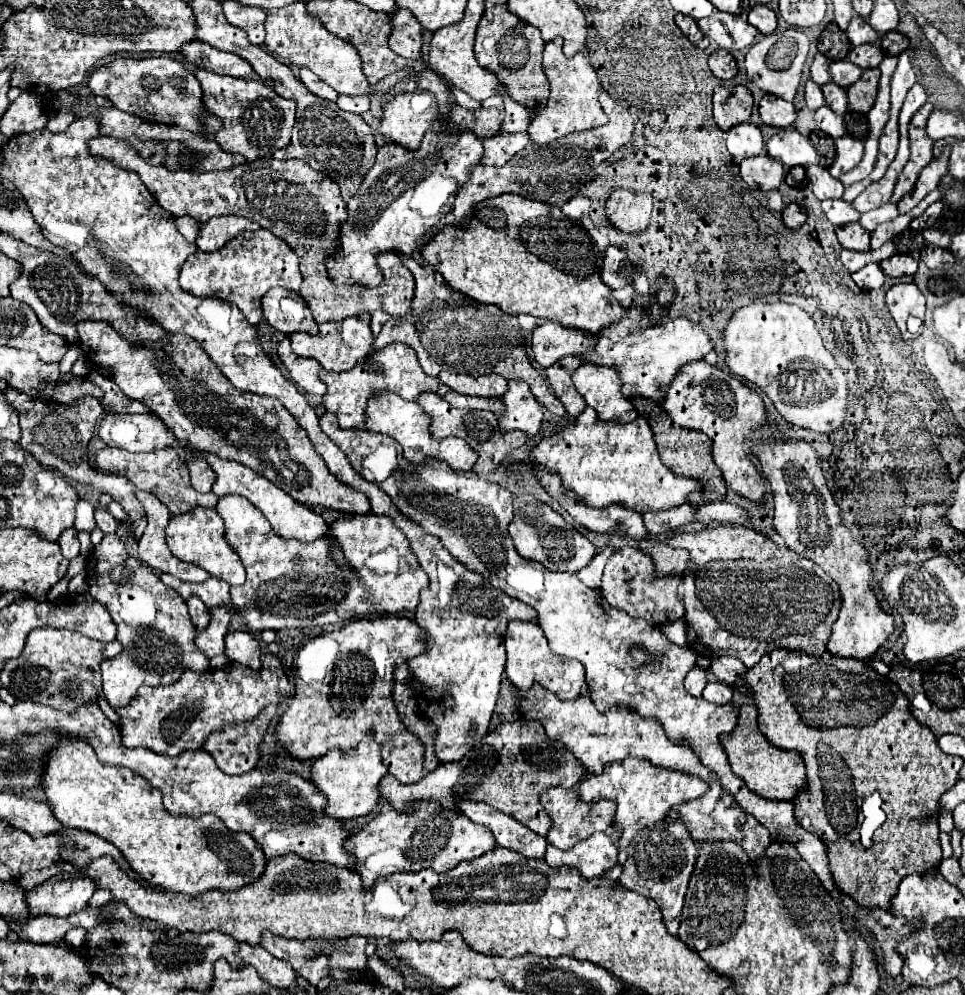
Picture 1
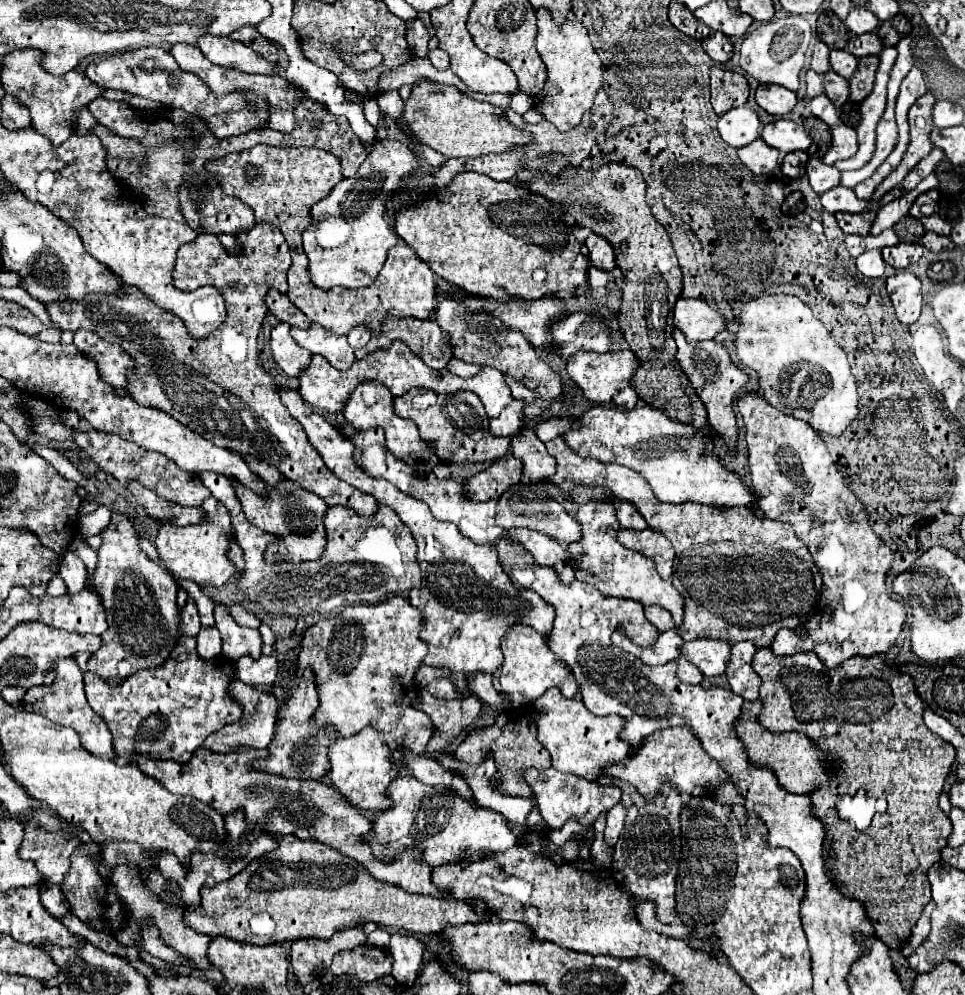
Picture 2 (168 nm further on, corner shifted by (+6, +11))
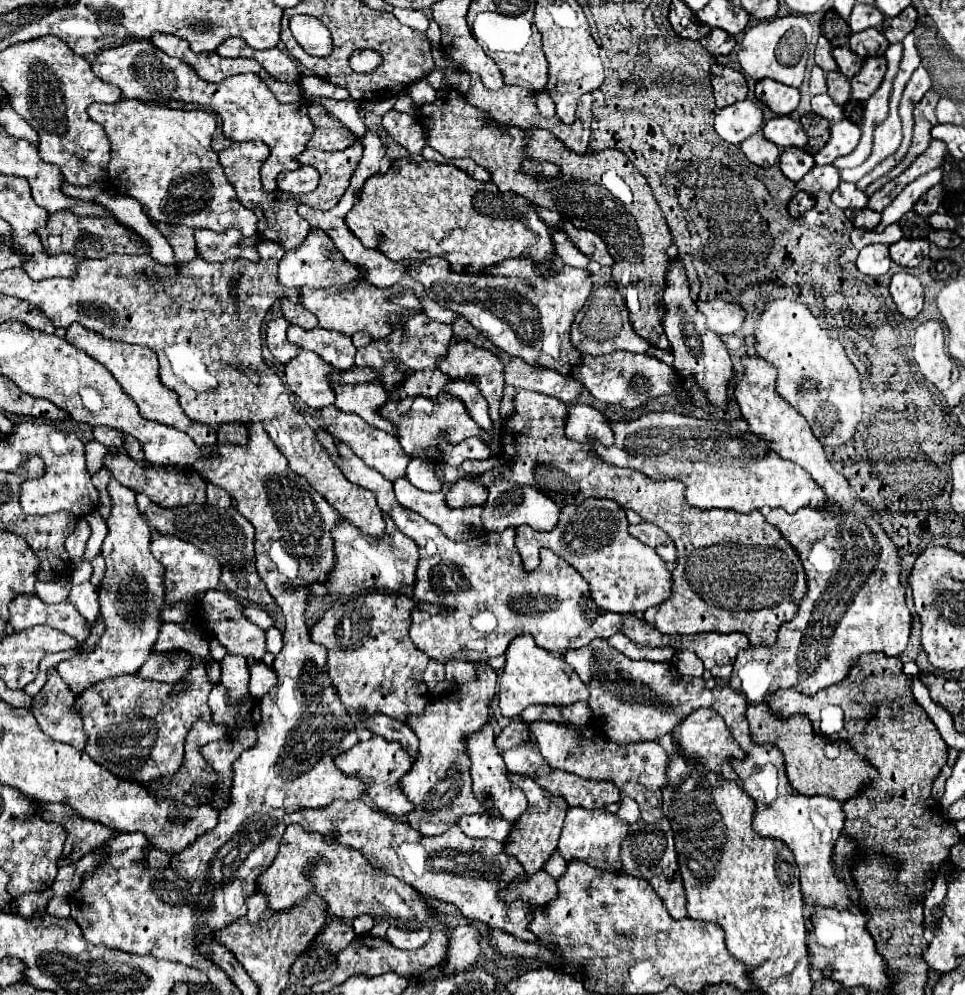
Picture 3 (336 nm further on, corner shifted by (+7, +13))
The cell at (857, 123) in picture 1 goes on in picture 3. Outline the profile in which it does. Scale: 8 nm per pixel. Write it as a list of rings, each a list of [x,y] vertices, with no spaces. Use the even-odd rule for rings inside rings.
[[[850,99],[843,106],[844,114],[851,122],[859,124],[862,118],[863,105],[862,102]]]

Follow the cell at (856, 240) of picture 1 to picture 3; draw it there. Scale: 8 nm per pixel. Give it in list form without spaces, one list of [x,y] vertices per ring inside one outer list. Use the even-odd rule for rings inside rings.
[[[861,208],[861,210],[845,210],[845,216],[853,222],[855,228],[859,230],[873,230],[879,220],[881,220],[881,214],[879,212],[873,212],[869,208]]]

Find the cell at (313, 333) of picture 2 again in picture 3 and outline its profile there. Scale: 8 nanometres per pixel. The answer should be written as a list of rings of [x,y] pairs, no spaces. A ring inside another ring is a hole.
[[[289,326],[287,338],[299,348],[319,354],[325,362],[329,362],[339,370],[349,370],[353,366],[355,346],[349,336],[343,336],[319,326],[313,330],[305,330],[301,326]]]

